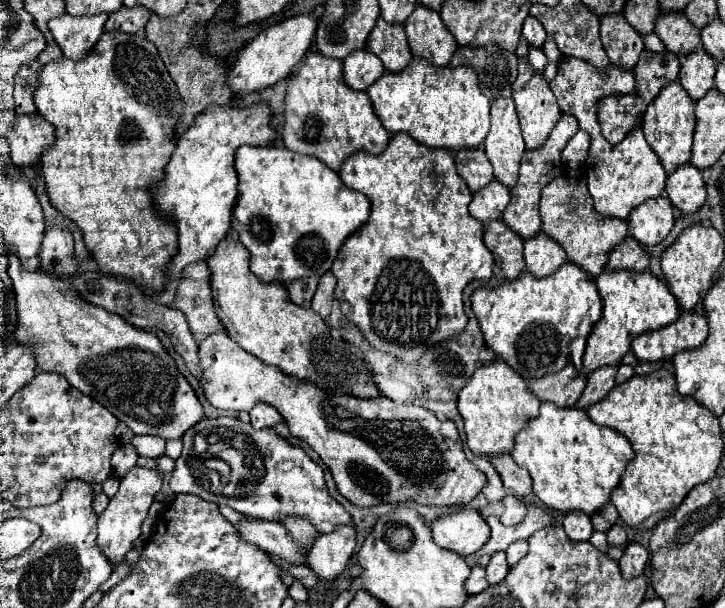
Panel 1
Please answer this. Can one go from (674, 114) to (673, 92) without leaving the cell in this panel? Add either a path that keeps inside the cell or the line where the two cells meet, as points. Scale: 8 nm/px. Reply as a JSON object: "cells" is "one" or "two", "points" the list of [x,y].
{"cells":"one","points":[[666,99]]}

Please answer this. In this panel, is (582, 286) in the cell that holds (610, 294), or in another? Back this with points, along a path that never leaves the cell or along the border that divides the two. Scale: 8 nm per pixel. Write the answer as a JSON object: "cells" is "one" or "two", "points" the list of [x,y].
{"cells":"two","points":[[581,369],[586,339],[588,338],[589,332],[592,330],[593,324],[601,317],[601,299],[596,287],[595,277]]}

